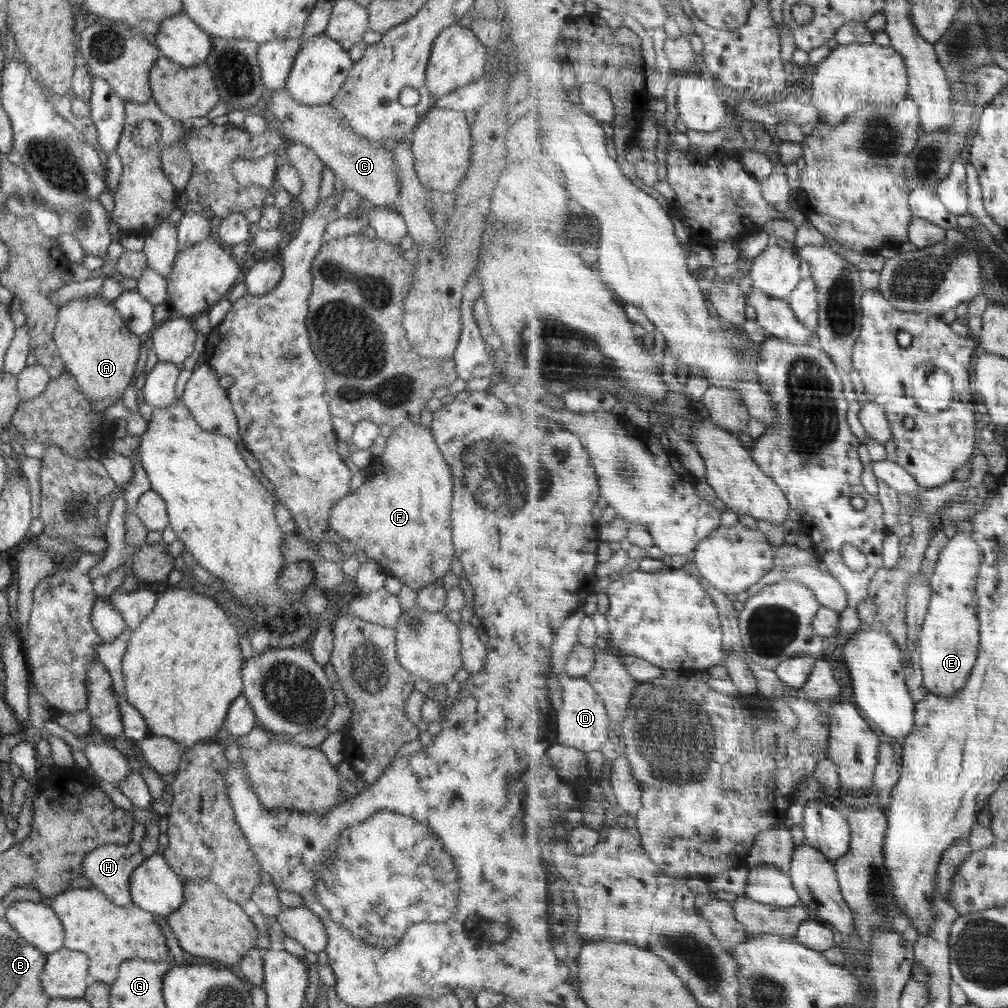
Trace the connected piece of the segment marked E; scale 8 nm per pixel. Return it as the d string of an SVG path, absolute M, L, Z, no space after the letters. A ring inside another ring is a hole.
M972 531L958 532L944 547L936 573L931 580L934 596L931 600L926 623L924 623L924 631L922 631L921 666L924 676L923 685L929 693L954 697L958 692L964 690L966 683L970 682L970 677L973 676L974 667L977 666L978 657L981 654L981 604L977 600L977 588L984 562L984 552L978 546L978 540L974 538Z

